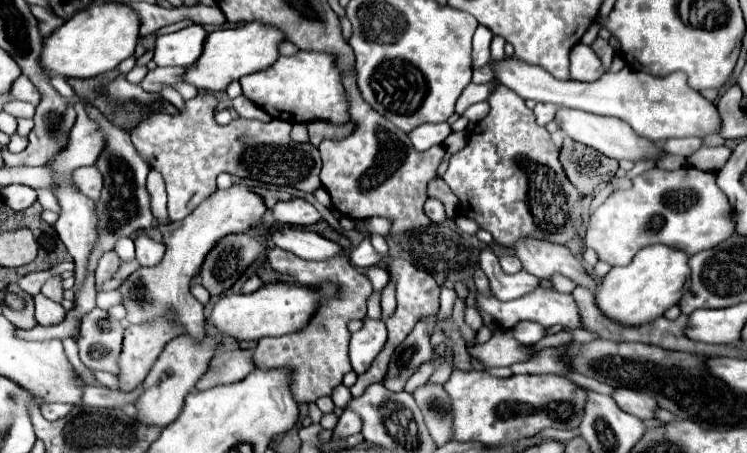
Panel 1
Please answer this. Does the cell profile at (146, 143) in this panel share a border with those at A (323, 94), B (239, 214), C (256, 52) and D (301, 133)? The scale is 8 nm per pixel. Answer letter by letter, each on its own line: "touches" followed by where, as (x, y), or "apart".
A: touches (279, 118)
B: touches (194, 208)
C: touches (207, 91)
D: touches (296, 140)

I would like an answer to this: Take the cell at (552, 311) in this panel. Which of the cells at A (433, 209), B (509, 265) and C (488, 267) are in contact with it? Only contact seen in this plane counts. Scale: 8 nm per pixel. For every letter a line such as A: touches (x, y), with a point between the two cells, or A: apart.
A: apart
B: apart
C: touches (514, 298)

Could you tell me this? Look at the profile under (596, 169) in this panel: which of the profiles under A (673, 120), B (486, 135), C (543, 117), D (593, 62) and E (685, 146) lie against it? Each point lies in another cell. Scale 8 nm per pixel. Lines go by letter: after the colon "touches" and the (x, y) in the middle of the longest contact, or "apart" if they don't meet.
A: apart
B: touches (568, 176)
C: apart
D: apart
E: apart

